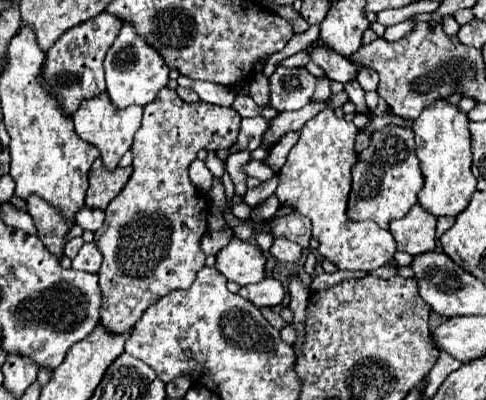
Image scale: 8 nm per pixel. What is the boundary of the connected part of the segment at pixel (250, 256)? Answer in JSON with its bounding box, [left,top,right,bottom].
[216,237,266,285]

